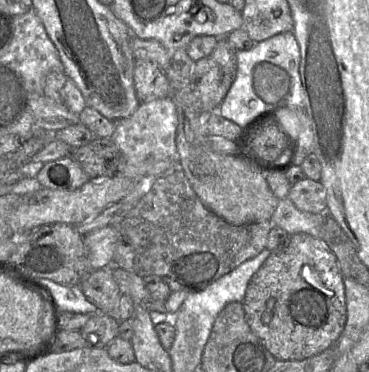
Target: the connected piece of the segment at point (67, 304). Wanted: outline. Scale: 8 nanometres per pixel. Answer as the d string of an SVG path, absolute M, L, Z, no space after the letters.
M39 278L51 291L60 311L76 313L100 313L83 294L80 285L62 285L50 279Z

